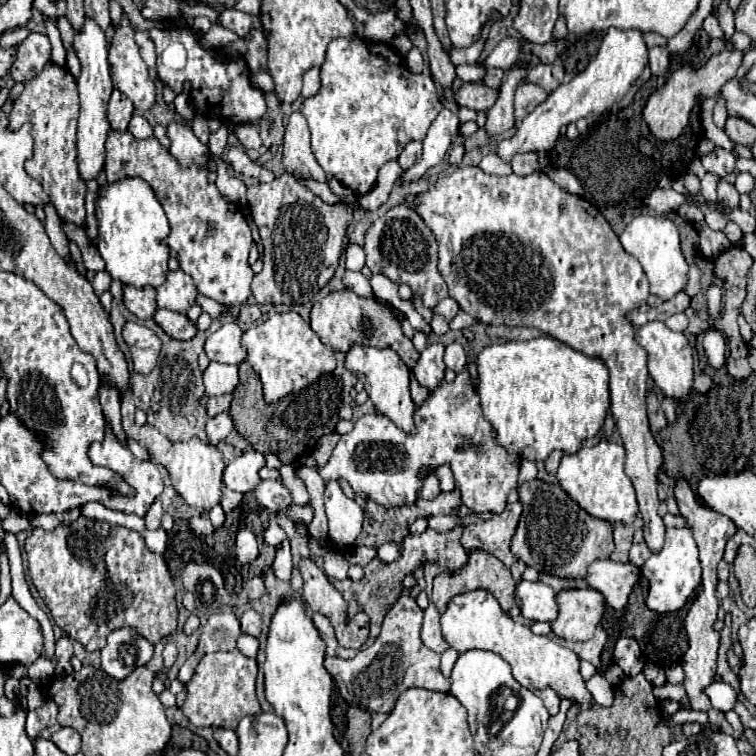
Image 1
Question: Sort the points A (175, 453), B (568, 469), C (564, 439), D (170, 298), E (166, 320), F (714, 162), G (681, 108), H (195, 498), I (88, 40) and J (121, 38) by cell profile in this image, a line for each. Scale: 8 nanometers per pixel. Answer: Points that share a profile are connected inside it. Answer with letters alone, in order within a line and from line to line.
A H
B
C
D
E
F
G
I
J

